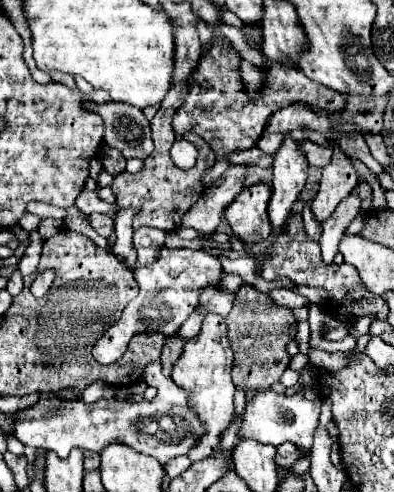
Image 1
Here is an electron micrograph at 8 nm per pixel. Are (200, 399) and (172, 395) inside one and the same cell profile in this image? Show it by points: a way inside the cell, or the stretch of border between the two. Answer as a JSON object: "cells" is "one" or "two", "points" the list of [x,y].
{"cells":"two","points":[[170,376],[179,387],[190,393],[191,409],[195,411],[199,419],[205,424],[206,434],[189,451],[188,455]]}

